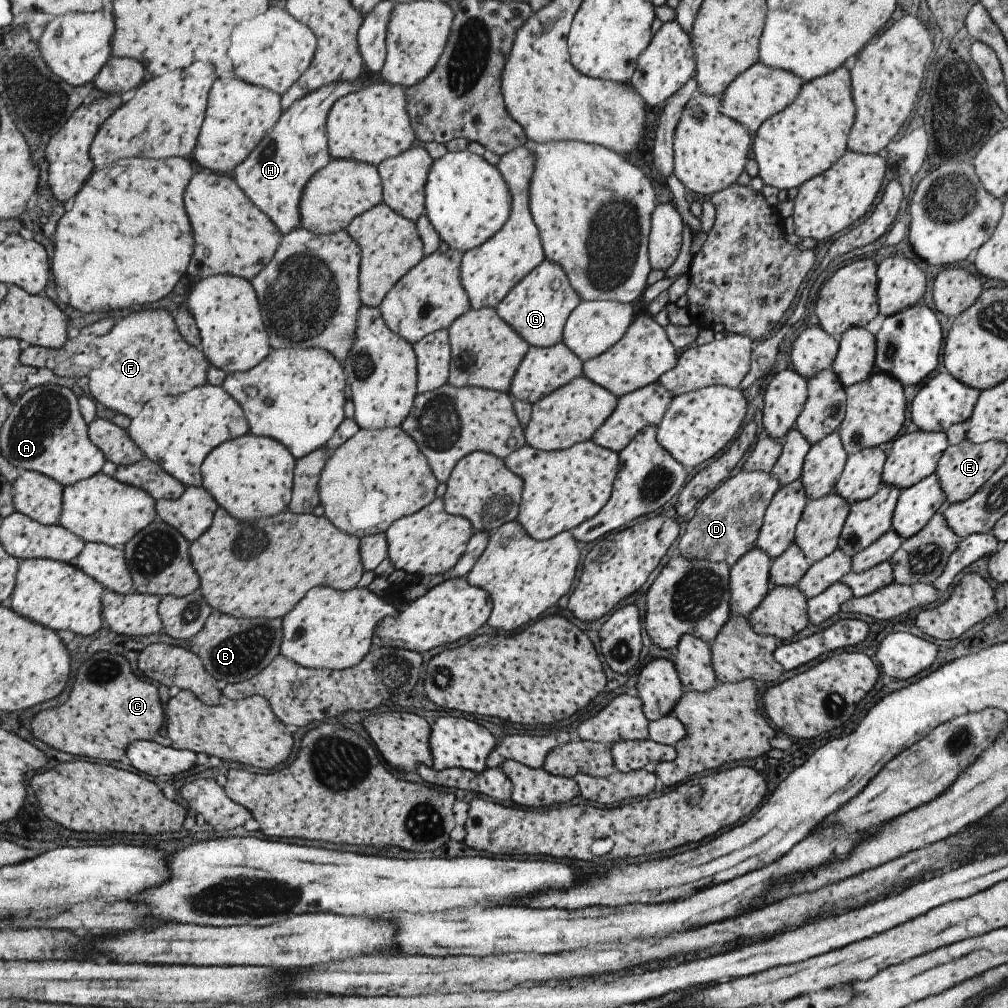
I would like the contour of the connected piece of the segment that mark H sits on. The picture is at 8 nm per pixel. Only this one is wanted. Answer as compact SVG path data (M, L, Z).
M360 78L355 81L334 81L299 98L281 112L274 128L265 134L246 160L234 169L238 186L273 220L283 236L301 224L299 202L306 183L332 160L326 132L329 110L338 99L361 88Z

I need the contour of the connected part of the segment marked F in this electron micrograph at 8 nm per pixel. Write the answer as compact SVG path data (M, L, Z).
M164 309L138 310L128 314L118 322L110 334L95 338L95 347L102 354L100 368L92 369L88 377L90 394L98 406L106 406L108 411L124 414L130 419L137 417L144 405L157 396L170 396L185 393L194 387L207 383L207 372L212 366L206 358L203 348L186 342L176 326L170 311Z

